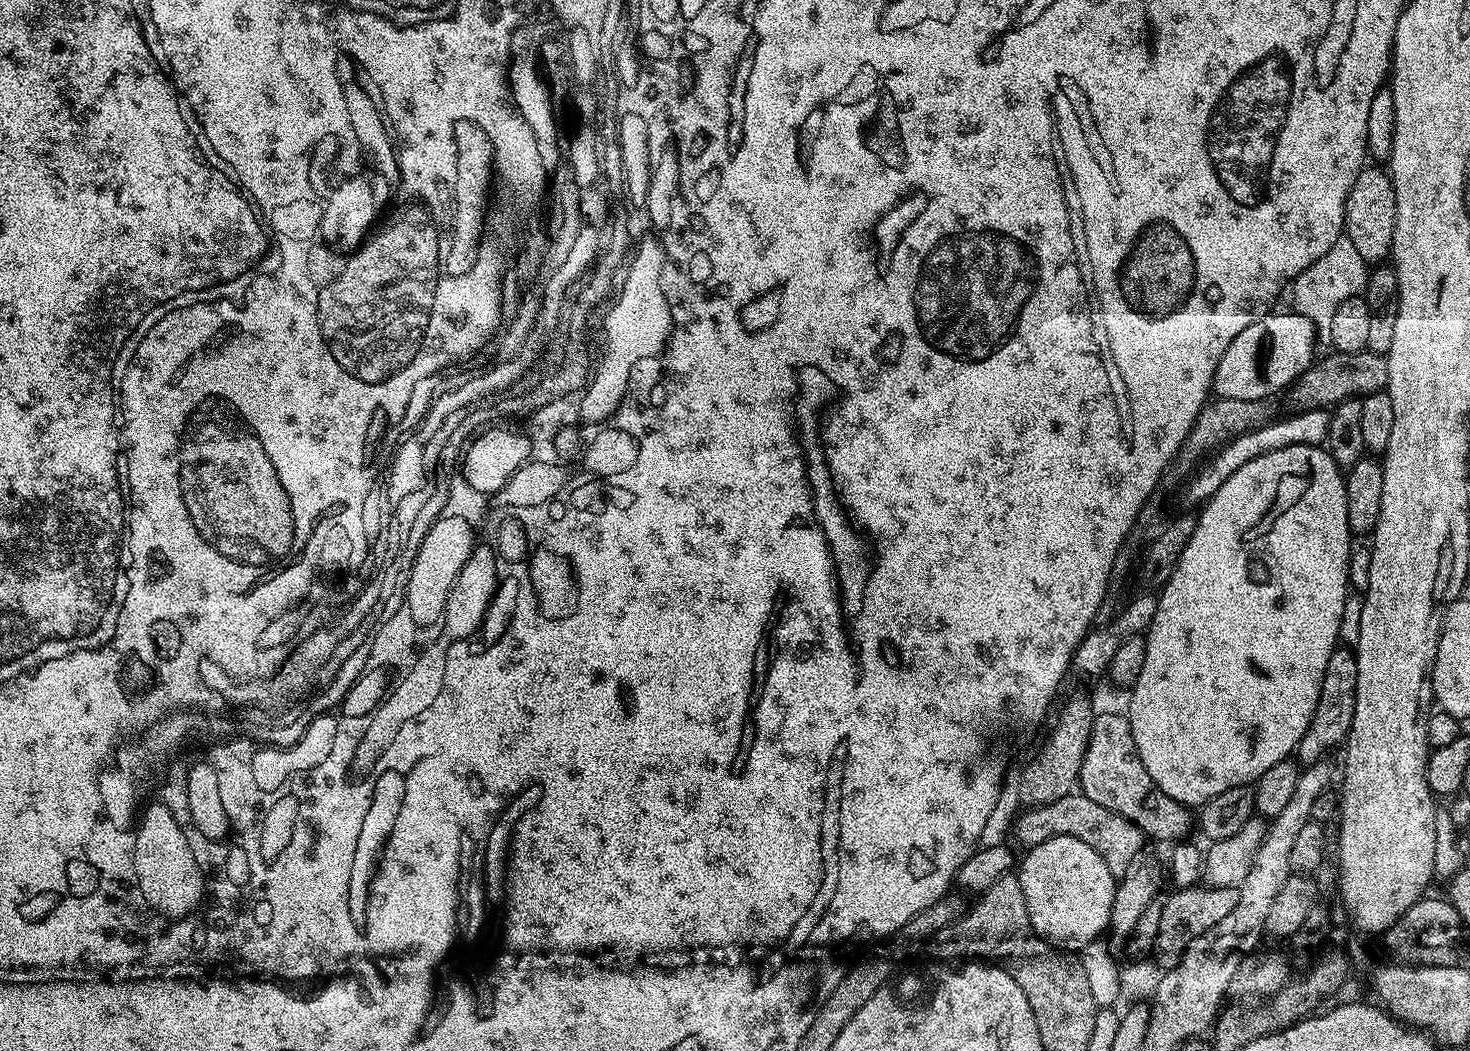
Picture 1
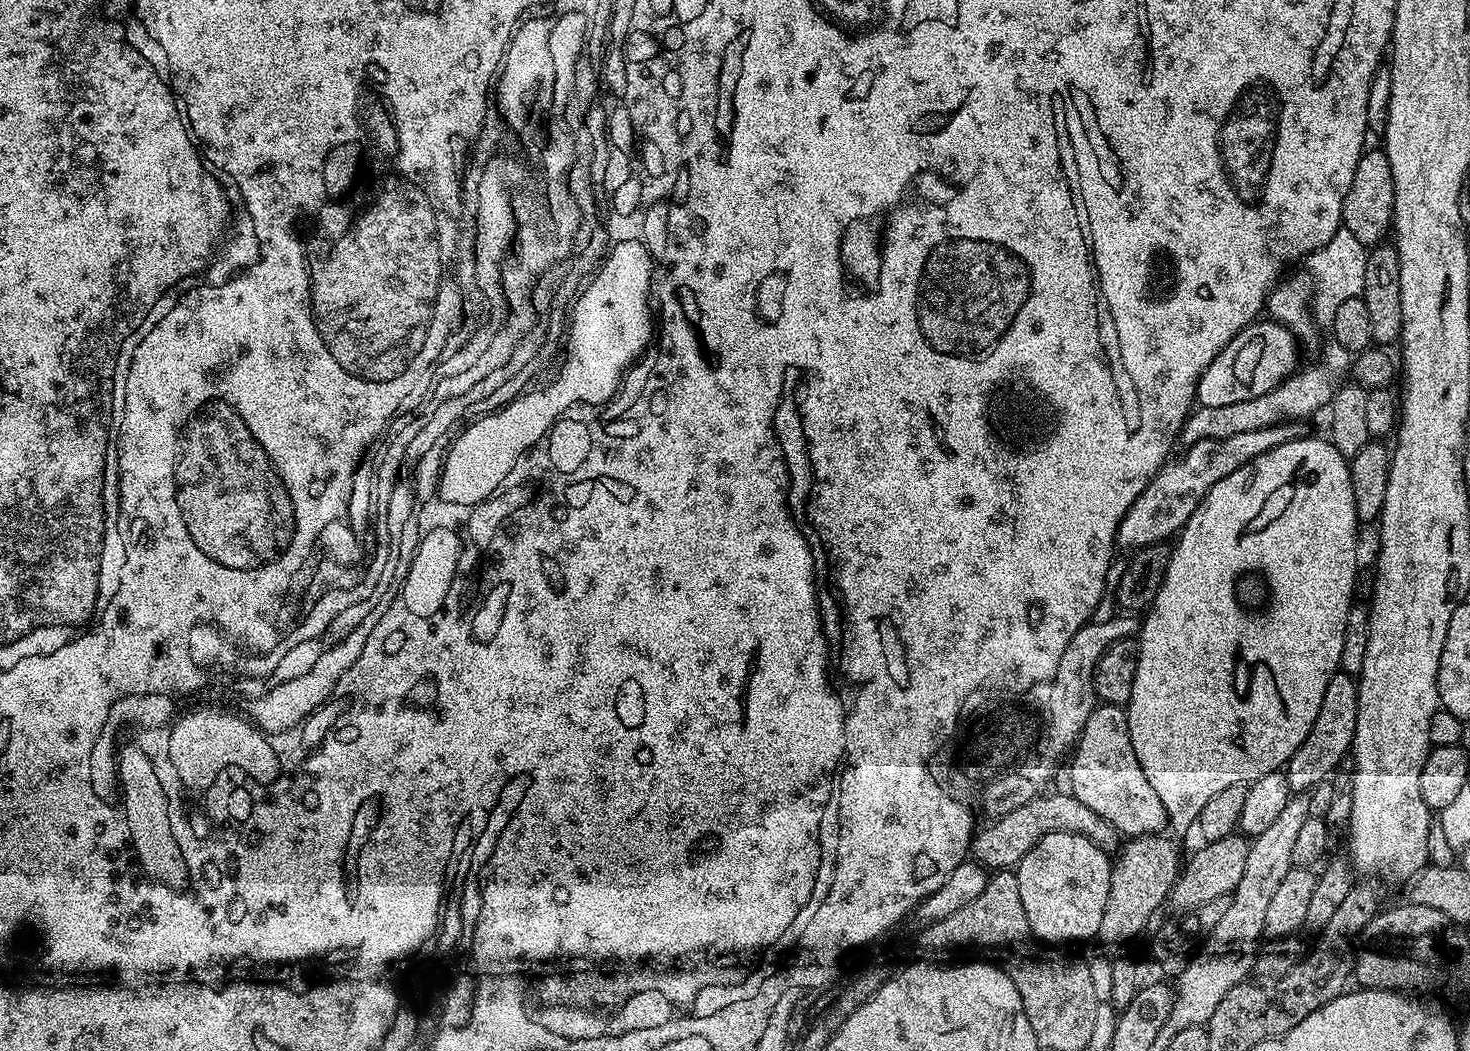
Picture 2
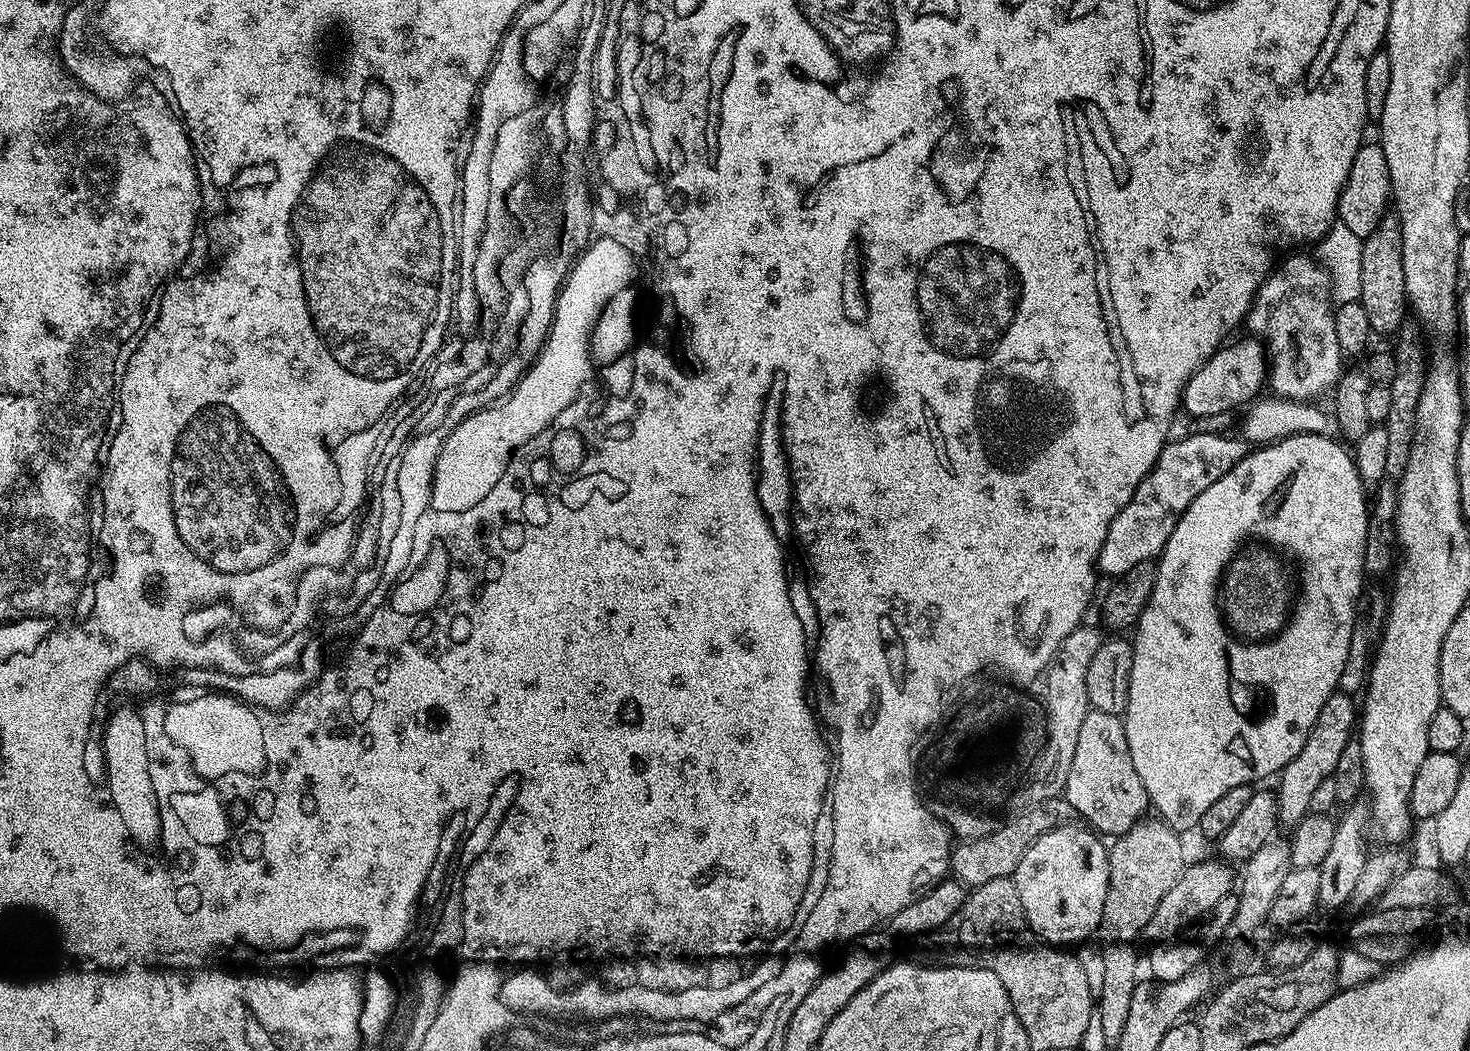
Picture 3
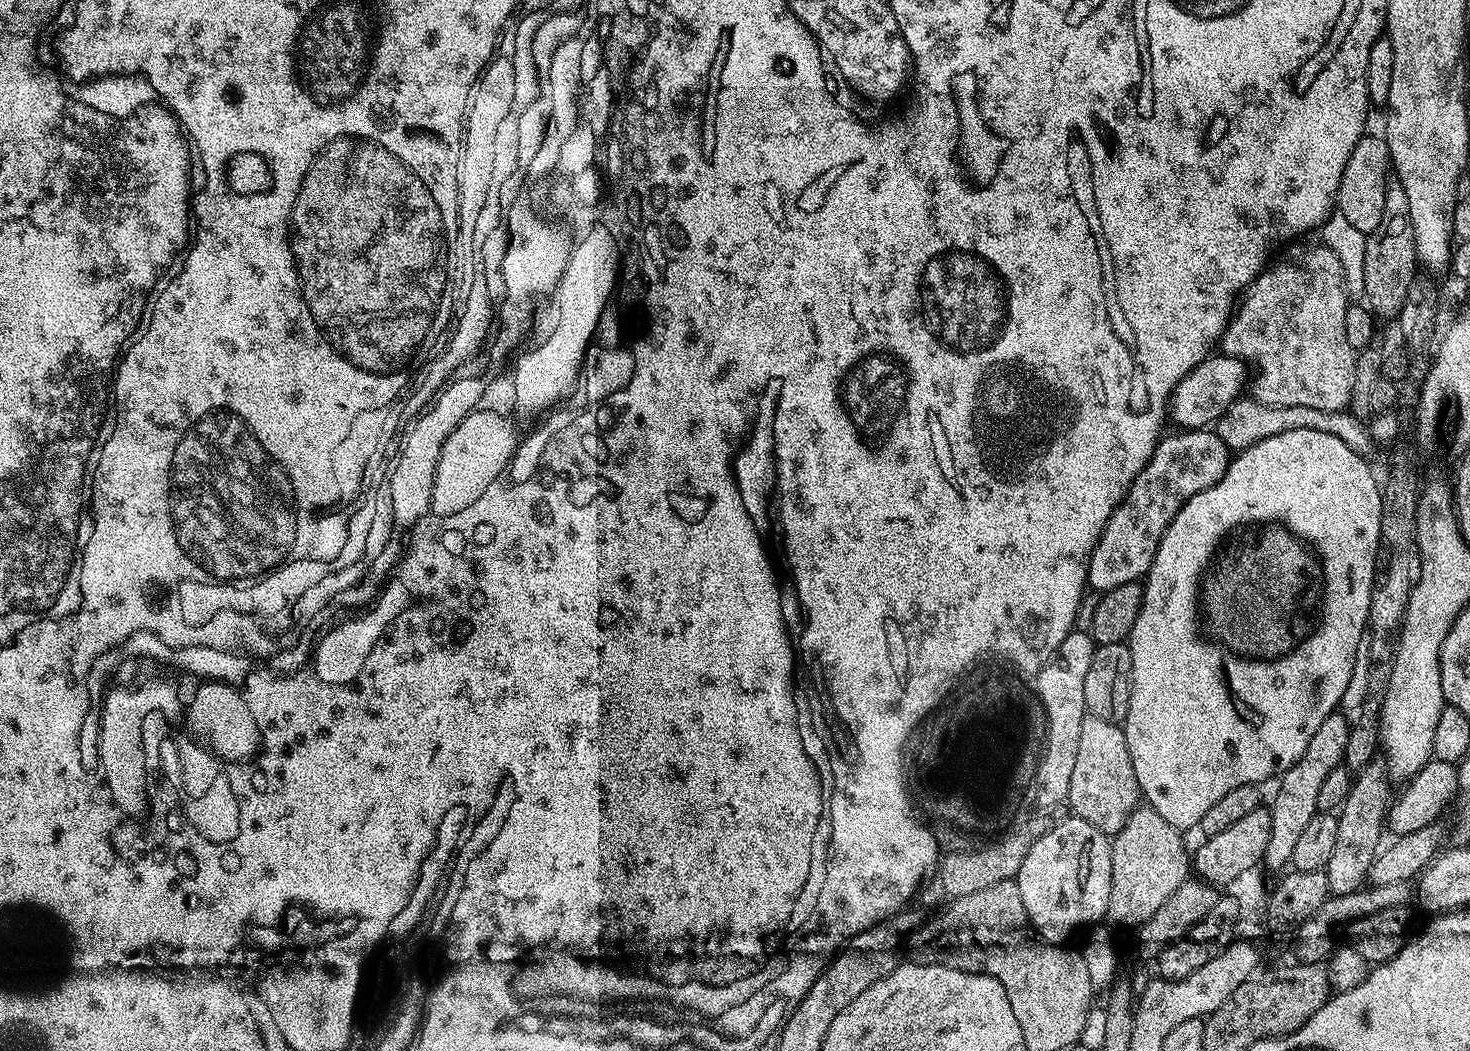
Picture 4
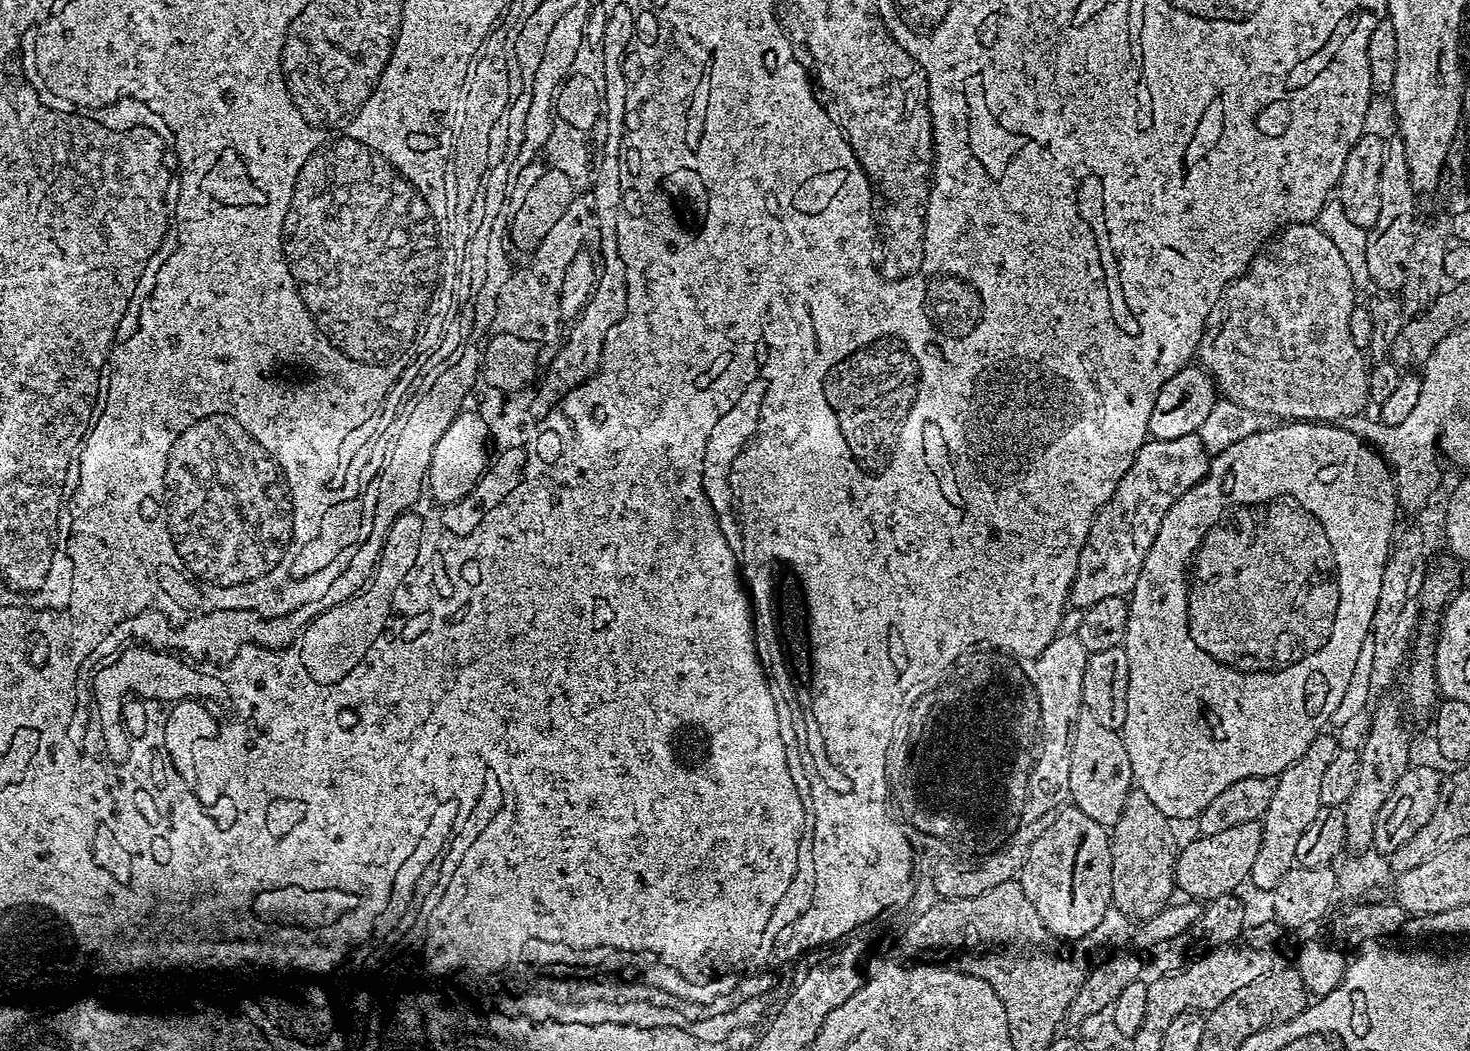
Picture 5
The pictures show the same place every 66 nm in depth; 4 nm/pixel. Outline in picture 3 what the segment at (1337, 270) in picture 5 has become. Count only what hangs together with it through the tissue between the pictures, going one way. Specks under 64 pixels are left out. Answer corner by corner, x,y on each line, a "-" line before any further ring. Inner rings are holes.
1285,255
1269,271
1252,300
1252,307
1246,317
1246,328
1253,337
1262,341
1268,361
1267,387
1272,387
1271,395
1282,400
1315,401
1315,396
1324,396
1333,391
1342,379
1346,353
1338,346
1338,330
1334,330
1336,314
1332,278
1329,269
1319,259
1308,256

